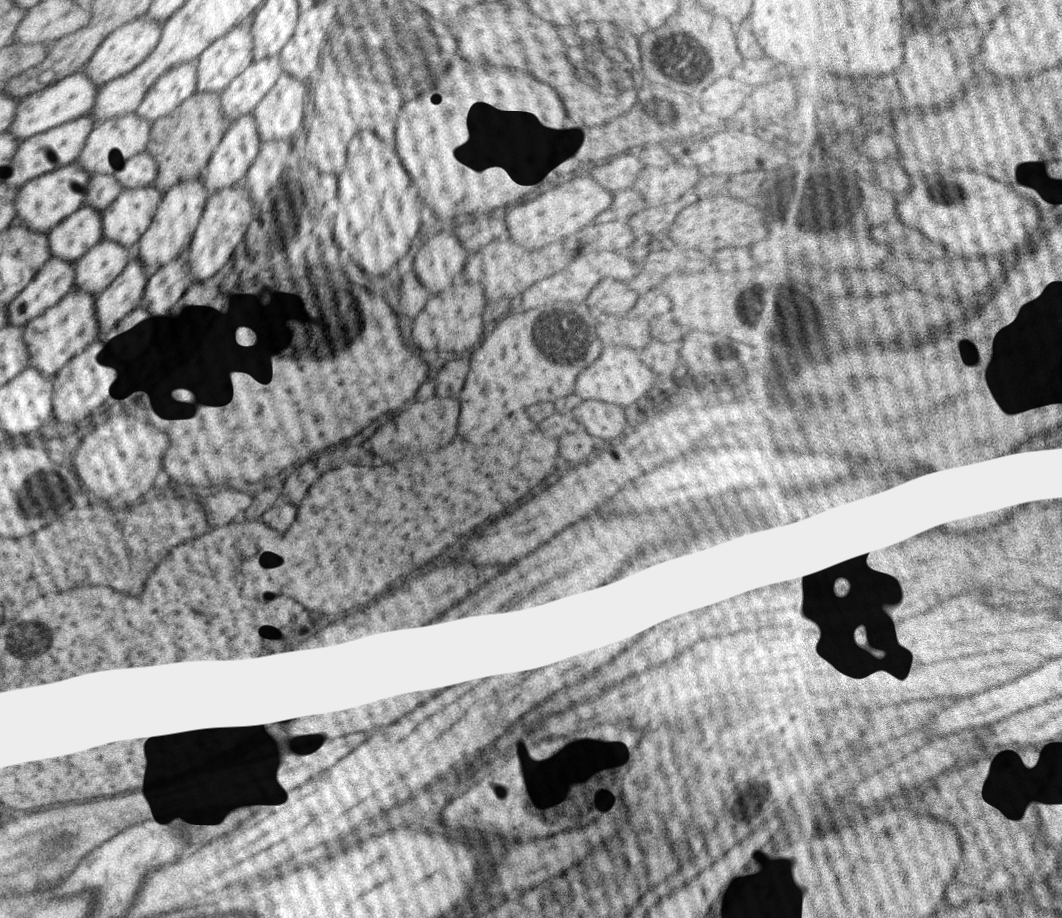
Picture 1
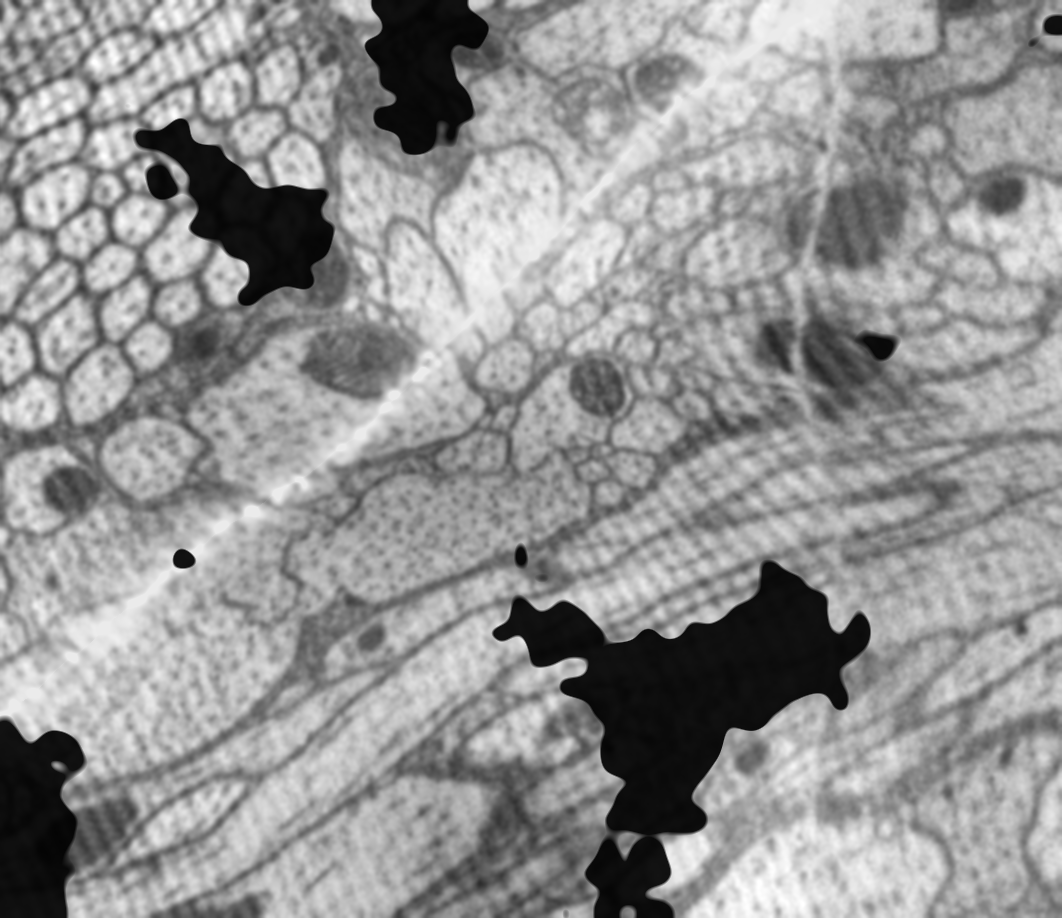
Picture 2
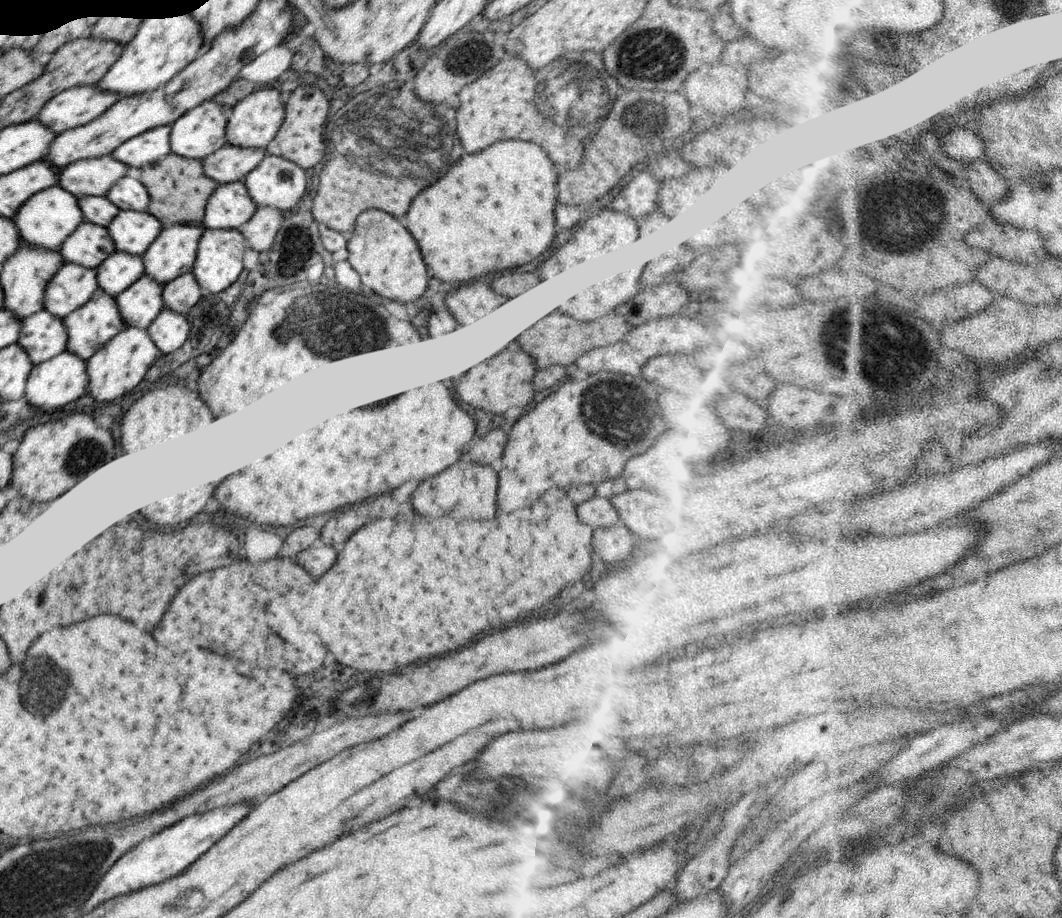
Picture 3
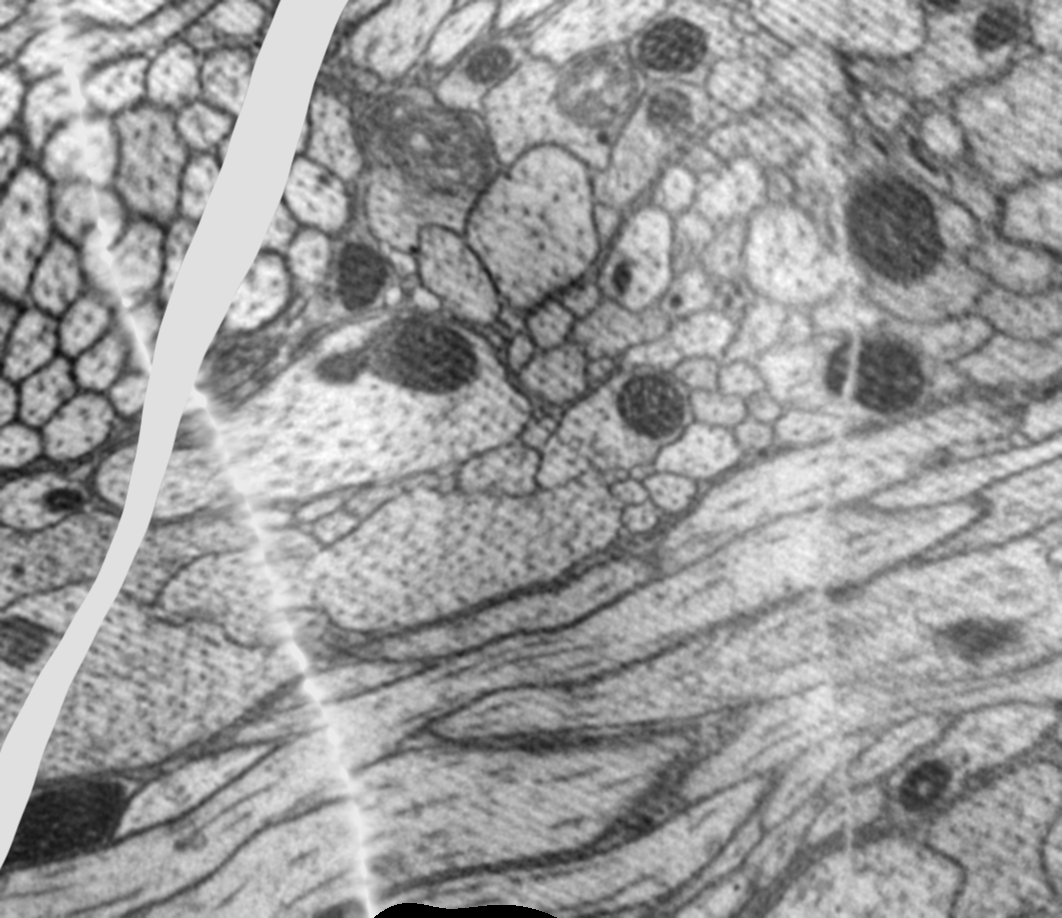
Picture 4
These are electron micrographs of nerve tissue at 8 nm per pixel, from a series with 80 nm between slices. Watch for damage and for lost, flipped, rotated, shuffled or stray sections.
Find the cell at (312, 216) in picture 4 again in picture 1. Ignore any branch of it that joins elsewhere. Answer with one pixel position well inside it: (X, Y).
(282, 109)

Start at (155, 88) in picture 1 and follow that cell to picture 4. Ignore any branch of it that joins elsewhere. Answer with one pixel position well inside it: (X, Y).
(124, 84)

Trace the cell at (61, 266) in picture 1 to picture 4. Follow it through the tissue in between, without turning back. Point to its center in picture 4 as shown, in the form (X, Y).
(34, 343)

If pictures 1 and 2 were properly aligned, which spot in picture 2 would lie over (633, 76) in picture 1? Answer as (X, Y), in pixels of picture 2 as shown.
(620, 111)

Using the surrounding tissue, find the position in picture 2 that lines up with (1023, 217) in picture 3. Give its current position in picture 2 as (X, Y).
(992, 231)

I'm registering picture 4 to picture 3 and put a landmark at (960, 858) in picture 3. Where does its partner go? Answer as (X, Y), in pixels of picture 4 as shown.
(956, 848)

